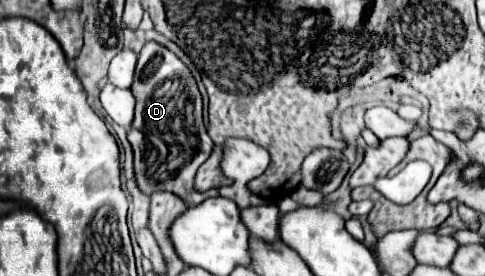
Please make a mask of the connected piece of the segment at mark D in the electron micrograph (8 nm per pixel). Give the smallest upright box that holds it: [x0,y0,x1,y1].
[128,42,214,208]

